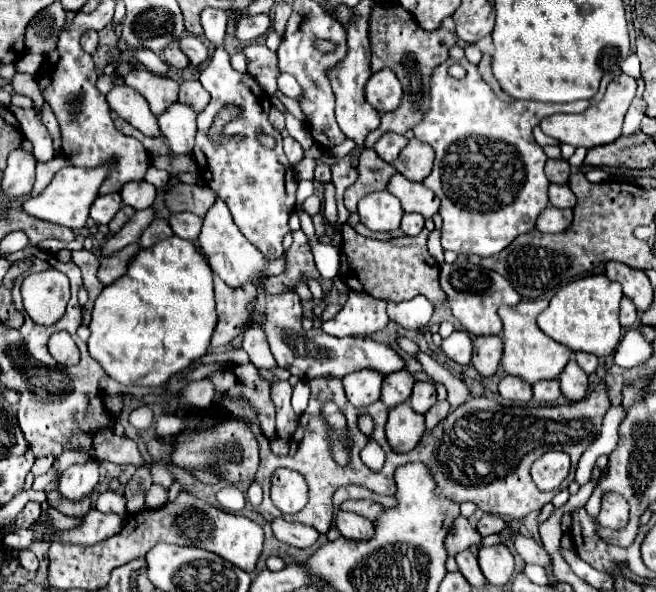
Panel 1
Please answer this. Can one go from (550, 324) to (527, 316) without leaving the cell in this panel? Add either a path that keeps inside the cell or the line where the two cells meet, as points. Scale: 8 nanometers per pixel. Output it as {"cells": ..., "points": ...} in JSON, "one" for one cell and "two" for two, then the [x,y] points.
{"cells":"two","points":[[549,299],[547,308],[538,315],[537,324],[549,338],[567,347]]}

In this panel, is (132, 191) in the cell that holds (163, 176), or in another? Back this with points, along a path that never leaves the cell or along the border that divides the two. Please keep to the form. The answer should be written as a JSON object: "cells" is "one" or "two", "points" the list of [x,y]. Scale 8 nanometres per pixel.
{"cells":"two","points":[[144,179],[145,182],[148,182],[149,184],[155,186],[155,188],[158,191]]}

